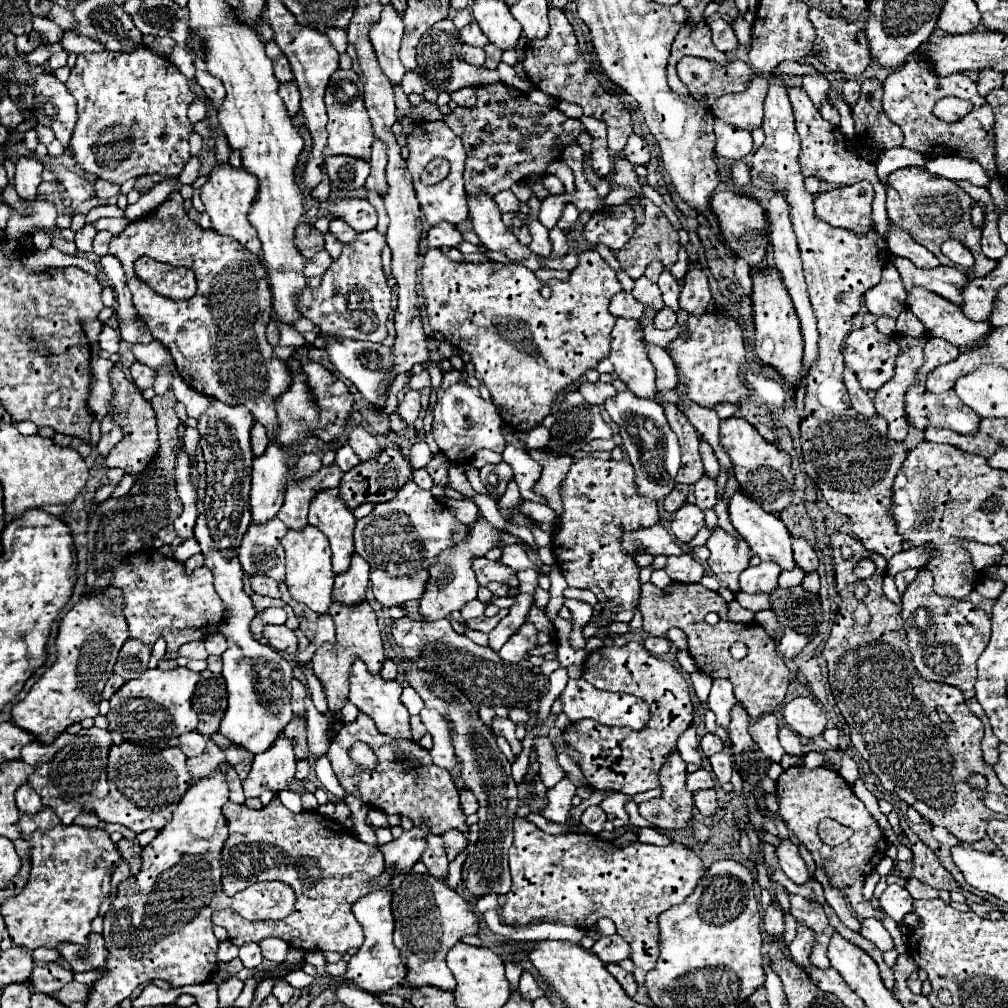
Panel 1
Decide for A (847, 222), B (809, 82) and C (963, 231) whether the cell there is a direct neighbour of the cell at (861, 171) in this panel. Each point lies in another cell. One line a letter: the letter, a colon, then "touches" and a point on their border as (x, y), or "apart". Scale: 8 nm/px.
A: touches (873, 196)
B: touches (808, 95)
C: touches (885, 204)

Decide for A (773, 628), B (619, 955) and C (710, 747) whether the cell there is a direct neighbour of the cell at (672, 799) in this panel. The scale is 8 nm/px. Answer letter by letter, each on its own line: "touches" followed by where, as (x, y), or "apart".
A: apart
B: apart
C: apart

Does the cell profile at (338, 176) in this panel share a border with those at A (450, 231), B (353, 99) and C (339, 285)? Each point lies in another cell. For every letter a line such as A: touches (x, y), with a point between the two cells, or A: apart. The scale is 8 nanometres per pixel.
A: apart
B: touches (348, 154)
C: apart

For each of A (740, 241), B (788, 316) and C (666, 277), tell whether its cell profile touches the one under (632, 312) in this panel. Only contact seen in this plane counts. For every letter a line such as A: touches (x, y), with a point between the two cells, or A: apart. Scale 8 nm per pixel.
A: apart
B: apart
C: apart

